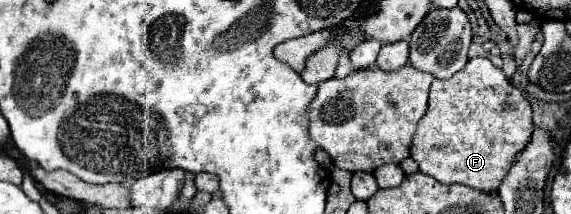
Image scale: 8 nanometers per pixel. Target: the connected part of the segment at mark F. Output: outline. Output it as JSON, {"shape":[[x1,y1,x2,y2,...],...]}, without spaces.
{"shape":[[471,58,467,66,447,80,433,80,429,94,429,110,419,120,417,132,411,144,411,158,419,164,419,170,443,184,465,184,483,192,493,192,499,188,503,174,511,168,515,154,531,138,531,102,525,92,515,88,509,78,497,68,489,58]]}

